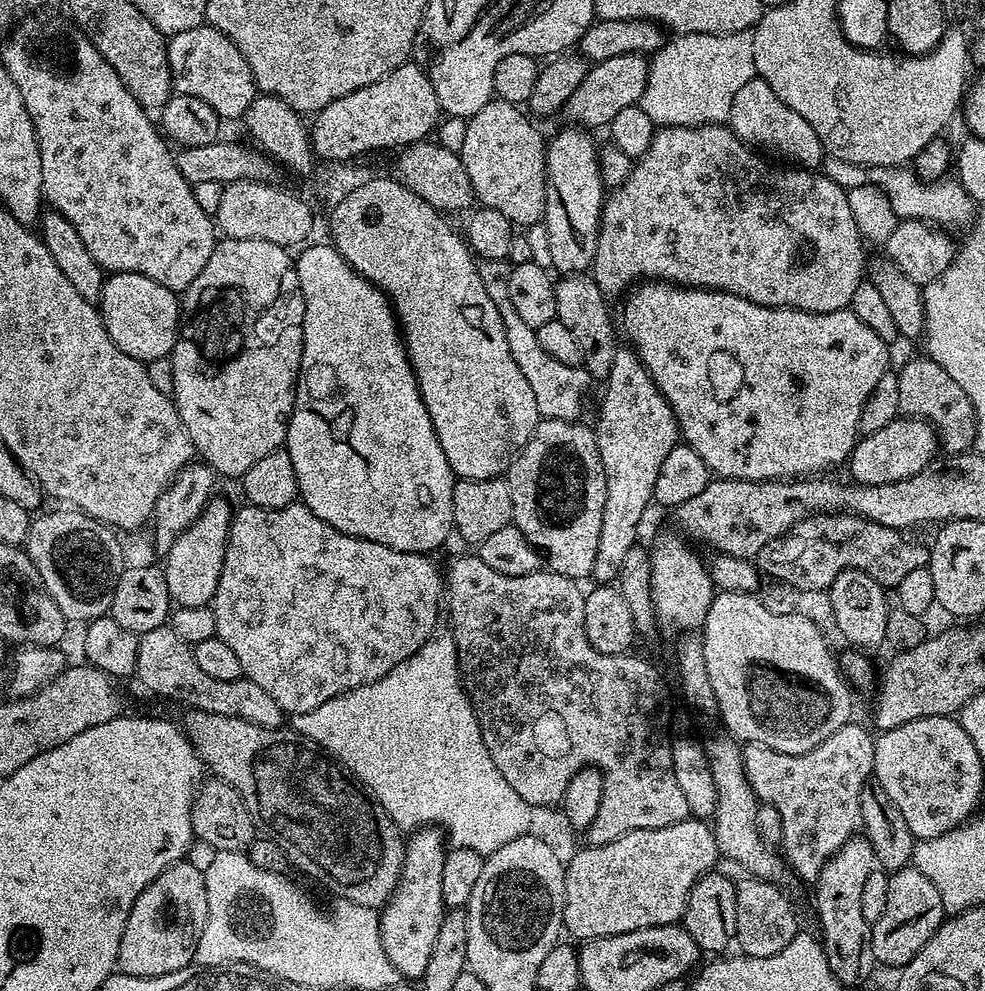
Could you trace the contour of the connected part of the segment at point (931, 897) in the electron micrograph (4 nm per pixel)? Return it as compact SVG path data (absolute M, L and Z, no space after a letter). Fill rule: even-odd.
M897 868L889 875L888 889L886 890L886 907L882 910L882 918L872 925L872 958L877 965L885 964L888 968L899 970L930 942L930 938L938 930L938 926L944 923L946 913L942 906L942 898L938 895L938 889L930 883L930 878L922 874L917 868Z

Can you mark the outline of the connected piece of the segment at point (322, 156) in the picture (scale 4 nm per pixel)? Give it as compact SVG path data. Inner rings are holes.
M409 62L398 66L390 74L378 78L378 82L362 86L362 90L354 90L354 94L346 94L323 108L315 117L316 125L311 125L310 128L312 151L315 155L321 161L352 162L360 158L363 152L376 152L379 148L399 149L401 146L419 144L431 137L442 116L440 103L427 71L419 63L416 64Z

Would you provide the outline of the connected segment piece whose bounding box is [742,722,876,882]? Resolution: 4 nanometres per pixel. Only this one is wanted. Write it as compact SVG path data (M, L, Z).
M855 722L841 724L830 738L802 754L786 754L761 744L743 745L744 773L757 801L774 806L774 810L778 810L778 818L782 818L782 856L791 875L793 872L800 880L815 882L829 858L861 831L862 786L869 783L873 775L875 745L873 733L868 733Z

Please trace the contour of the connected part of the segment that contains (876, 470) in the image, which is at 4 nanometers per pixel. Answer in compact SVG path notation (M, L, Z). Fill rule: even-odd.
M897 418L890 422L890 426L882 426L882 430L874 434L861 435L846 461L846 468L852 471L851 479L857 484L902 482L902 478L918 474L918 470L937 456L938 437L931 424L915 418Z

